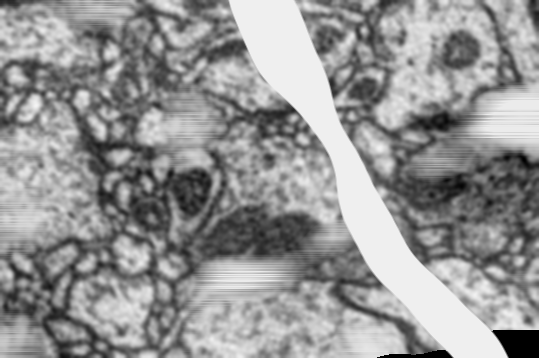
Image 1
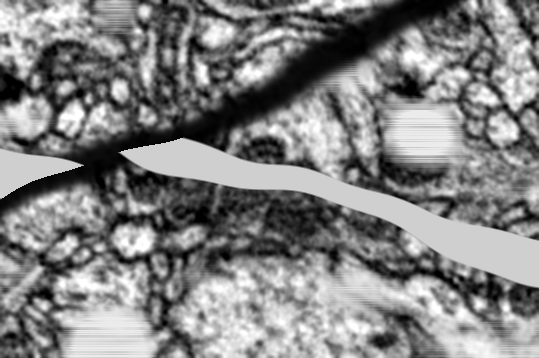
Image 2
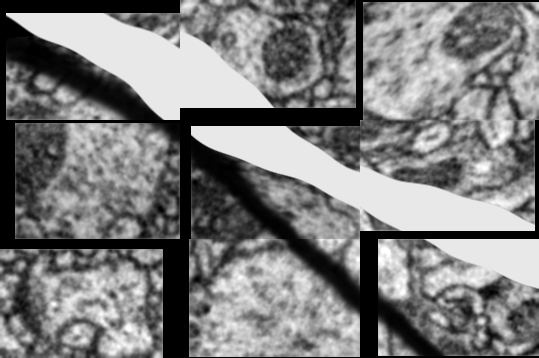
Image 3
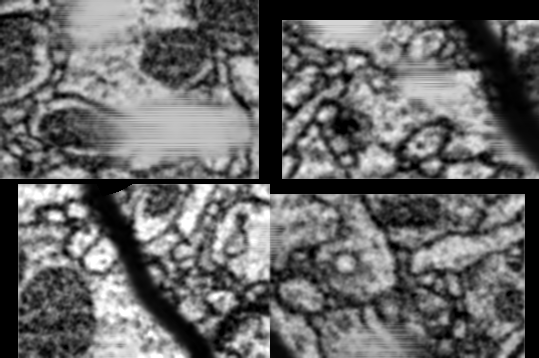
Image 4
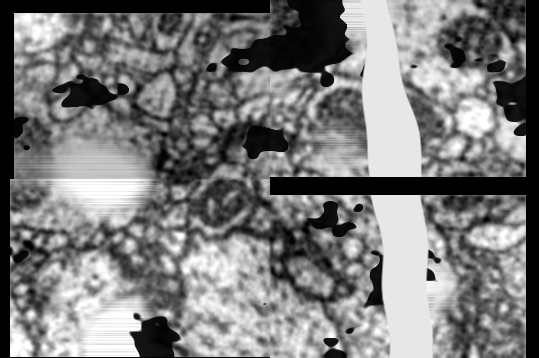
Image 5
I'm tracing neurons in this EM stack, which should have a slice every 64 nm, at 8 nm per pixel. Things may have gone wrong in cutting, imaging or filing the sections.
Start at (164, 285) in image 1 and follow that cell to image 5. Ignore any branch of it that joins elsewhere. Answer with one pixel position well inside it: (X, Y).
(175, 241)

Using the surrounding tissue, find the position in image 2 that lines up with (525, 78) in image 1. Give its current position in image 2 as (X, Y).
(501, 63)

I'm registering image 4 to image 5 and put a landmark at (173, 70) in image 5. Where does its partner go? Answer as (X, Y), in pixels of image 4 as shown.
(167, 248)

